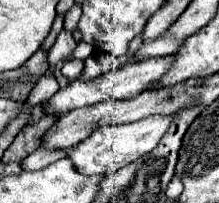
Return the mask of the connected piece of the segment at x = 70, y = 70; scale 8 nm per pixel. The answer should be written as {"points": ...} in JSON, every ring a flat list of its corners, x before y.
{"points":[[71,58,71,60,63,62,63,66,61,66,61,74,63,74,67,80,79,78,81,72,83,72,83,60,75,60,75,58]]}

